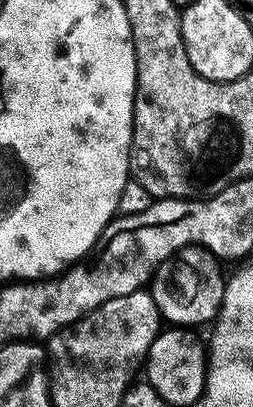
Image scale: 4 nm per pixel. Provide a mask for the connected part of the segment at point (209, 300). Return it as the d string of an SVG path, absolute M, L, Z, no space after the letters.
M188 245L167 257L157 267L150 282L150 292L161 318L176 327L207 326L215 322L224 298L226 280L225 274L220 274L220 265L213 253L199 245Z

